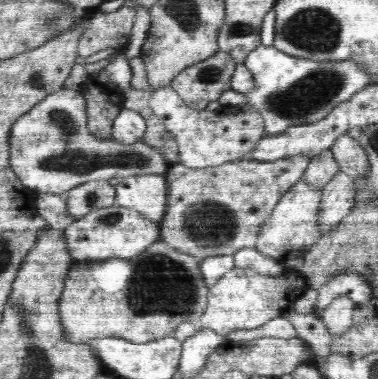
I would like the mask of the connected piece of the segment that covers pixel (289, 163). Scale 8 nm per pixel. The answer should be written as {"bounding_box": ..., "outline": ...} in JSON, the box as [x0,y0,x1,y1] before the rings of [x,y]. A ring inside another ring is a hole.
{"bounding_box":[160,154,310,259],"outline":[[[298,154],[276,161],[234,160],[216,167],[186,167],[181,162],[170,165],[167,177],[167,211],[161,219],[160,239],[178,251],[204,259],[215,255],[233,255],[242,248],[254,248],[260,226],[271,216],[272,210],[292,186],[298,183],[310,163],[310,156]]]}

